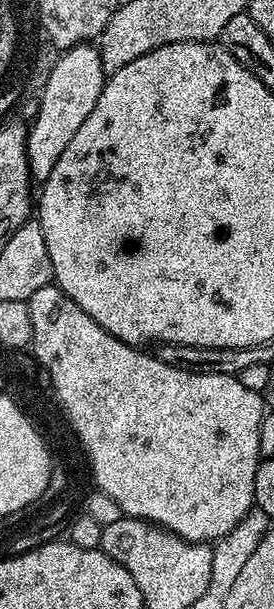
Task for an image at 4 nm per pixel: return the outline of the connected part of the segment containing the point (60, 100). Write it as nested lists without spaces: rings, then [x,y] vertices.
[[[90,43],[79,44],[60,55],[44,84],[45,94],[38,100],[35,121],[30,121],[27,133],[27,161],[32,181],[42,182],[49,178],[49,174],[53,174],[57,158],[61,158],[73,134],[77,134],[81,122],[93,114],[93,106],[97,106],[97,98],[101,98],[104,83],[105,73],[98,47]]]

